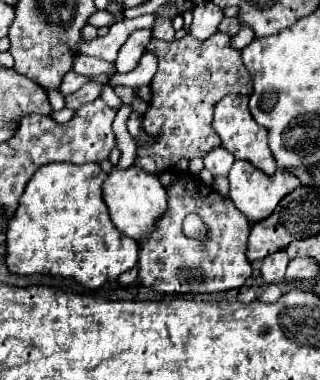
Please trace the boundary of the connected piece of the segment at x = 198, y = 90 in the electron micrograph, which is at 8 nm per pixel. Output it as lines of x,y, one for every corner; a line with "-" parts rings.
215,32
207,40
185,36
181,40
151,40
149,48
159,58
157,74
151,80
151,102
143,114
141,128
153,136
153,144
139,146
135,166
145,172
163,174
181,158
203,158
209,150
221,146
211,128
213,106
227,94
251,94
253,82
241,62
241,52
231,46
231,36

